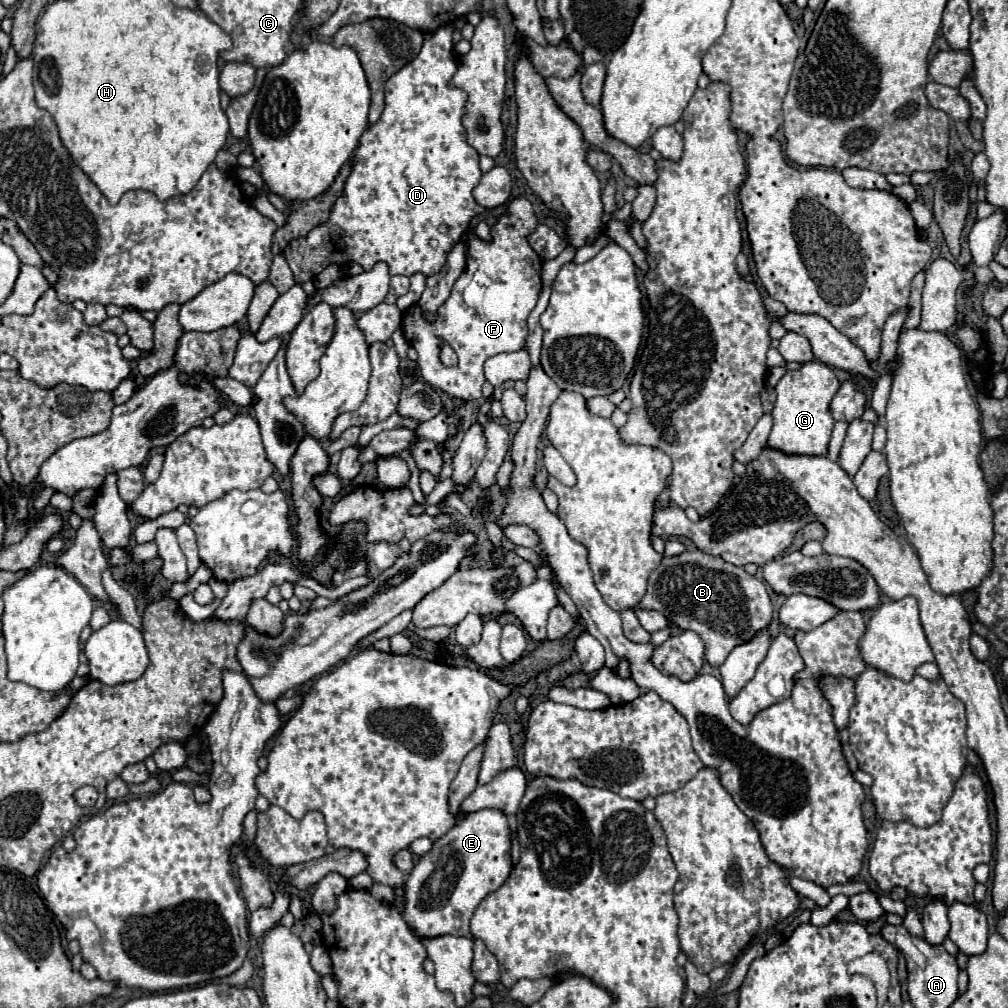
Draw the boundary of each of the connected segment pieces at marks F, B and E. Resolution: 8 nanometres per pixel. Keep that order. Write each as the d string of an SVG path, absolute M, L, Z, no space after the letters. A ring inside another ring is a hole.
M514 198L508 212L492 226L492 242L480 240L474 232L466 234L468 268L456 280L450 298L438 308L436 320L428 320L424 310L414 304L402 316L402 332L406 342L418 352L418 366L424 380L444 390L452 398L482 398L484 362L502 352L518 352L524 348L528 334L526 318L534 310L542 282L542 260L528 246L526 236L536 228L532 204L526 198ZM480 300L480 302L478 302ZM442 344L450 344L458 354L458 366L446 368L440 362Z
M686 550L674 558L662 558L660 566L648 578L648 592L640 608L660 610L682 630L694 630L706 644L706 660L720 666L734 646L748 642L772 618L772 604L762 580L744 572L744 568L708 556L700 550Z
M486 808L486 810L478 810L478 812L470 812L470 814L464 814L462 818L458 818L458 822L448 830L448 834L446 836L442 836L440 840L436 840L436 844L434 844L434 848L438 850L438 860L436 860L436 864L434 864L434 860L432 860L432 854L434 854L434 850L430 852L430 854L426 854L426 856L422 856L420 860L418 860L418 864L414 866L414 870L408 874L408 880L406 880L406 884L404 884L404 888L406 888L406 906L404 906L404 920L408 922L408 926L414 930L414 934L416 936L428 936L428 938L432 938L432 936L442 936L442 934L452 934L452 936L464 936L464 938L472 938L472 934L470 934L470 930L468 930L468 924L470 924L470 920L472 920L472 914L474 914L474 910L476 910L476 906L482 902L482 898L486 898L490 892L496 892L504 882L506 882L506 878L508 878L508 874L510 874L510 870L512 870L512 860L510 860L510 836L512 836L512 832L510 832L510 826L508 826L508 820L506 820L506 816L504 816L504 812L502 810L498 810L498 808Z

